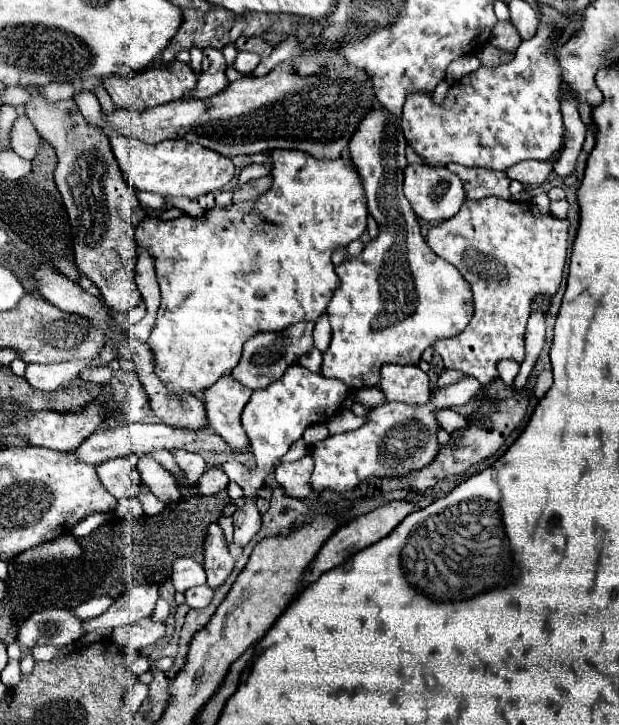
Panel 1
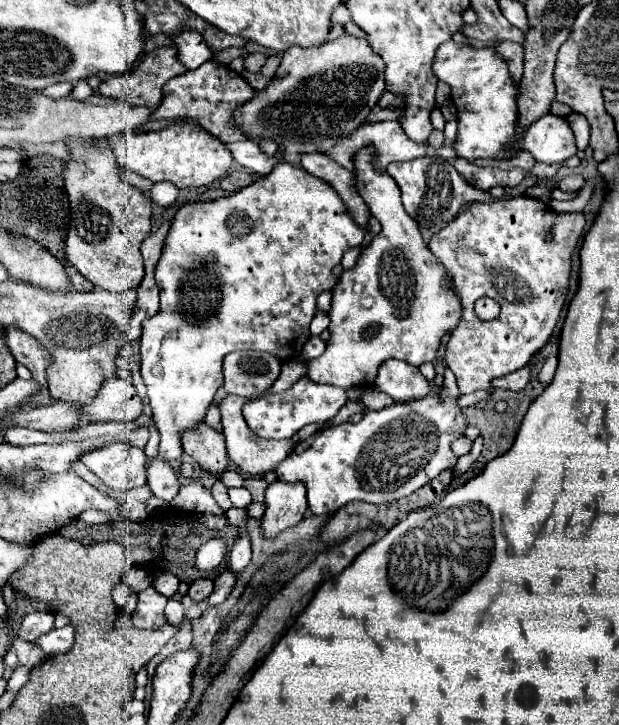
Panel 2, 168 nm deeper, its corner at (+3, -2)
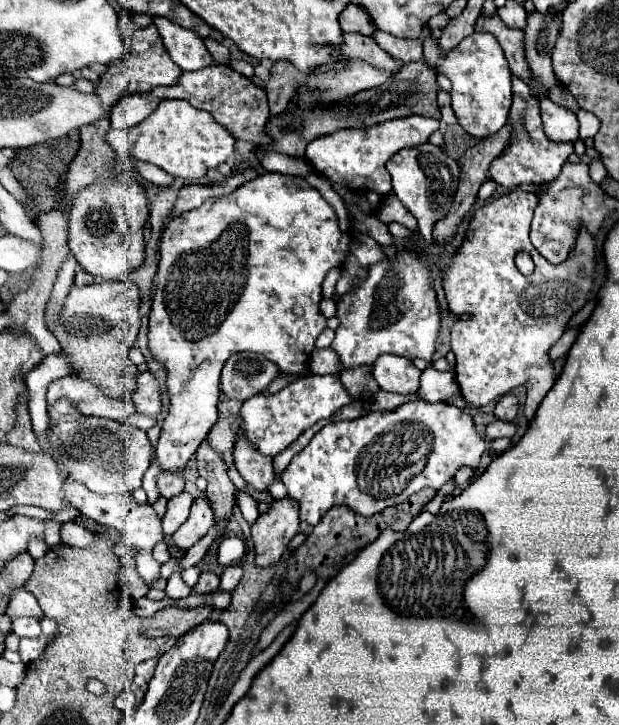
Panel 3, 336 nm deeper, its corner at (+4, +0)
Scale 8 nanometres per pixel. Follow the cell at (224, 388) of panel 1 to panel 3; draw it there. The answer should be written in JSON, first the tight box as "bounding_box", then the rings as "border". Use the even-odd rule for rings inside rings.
{"bounding_box":[233,432,275,492],"border":[[[241,432],[237,436],[233,454],[235,454],[235,468],[239,470],[241,478],[257,492],[267,492],[275,480],[273,460],[253,450],[253,446],[249,446],[247,438]]]}

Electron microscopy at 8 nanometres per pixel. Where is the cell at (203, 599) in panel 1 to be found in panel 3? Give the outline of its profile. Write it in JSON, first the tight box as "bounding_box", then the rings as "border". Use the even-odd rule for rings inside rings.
{"bounding_box":[195,572,219,594],"border":[[[201,572],[201,578],[195,586],[197,594],[209,594],[219,588],[219,576],[215,572]]]}

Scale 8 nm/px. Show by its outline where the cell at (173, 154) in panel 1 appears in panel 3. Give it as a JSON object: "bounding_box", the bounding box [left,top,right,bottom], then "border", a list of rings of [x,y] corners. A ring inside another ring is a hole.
{"bounding_box":[129,100,235,178],"border":[[[161,100],[153,114],[129,128],[131,152],[135,158],[161,166],[171,176],[203,178],[209,168],[227,162],[235,152],[235,138],[207,114],[207,110],[193,108],[187,100]]]}

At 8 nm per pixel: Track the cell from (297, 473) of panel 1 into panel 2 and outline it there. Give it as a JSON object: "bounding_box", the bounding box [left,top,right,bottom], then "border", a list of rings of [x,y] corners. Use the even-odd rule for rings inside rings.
{"bounding_box":[262,480,308,538],"border":[[[276,480],[266,488],[266,512],[262,516],[262,530],[268,538],[298,524],[308,508],[304,500],[304,484],[284,484]]]}

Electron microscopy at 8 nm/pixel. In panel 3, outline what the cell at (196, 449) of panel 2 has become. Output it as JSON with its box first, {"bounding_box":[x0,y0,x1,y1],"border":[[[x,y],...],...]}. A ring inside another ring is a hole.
{"bounding_box":[197,442,237,524],"border":[[[203,442],[197,450],[197,468],[199,474],[207,480],[205,494],[211,502],[211,508],[215,510],[215,524],[227,524],[233,514],[237,490],[227,476],[225,462],[207,442]]]}

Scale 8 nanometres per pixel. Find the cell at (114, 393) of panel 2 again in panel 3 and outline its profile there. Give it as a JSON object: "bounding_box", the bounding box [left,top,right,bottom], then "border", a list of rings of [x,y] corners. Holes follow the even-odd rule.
{"bounding_box":[133,372,163,416],"border":[[[141,372],[137,378],[137,390],[133,392],[133,402],[139,414],[157,416],[163,408],[161,404],[161,390],[151,372]]]}

